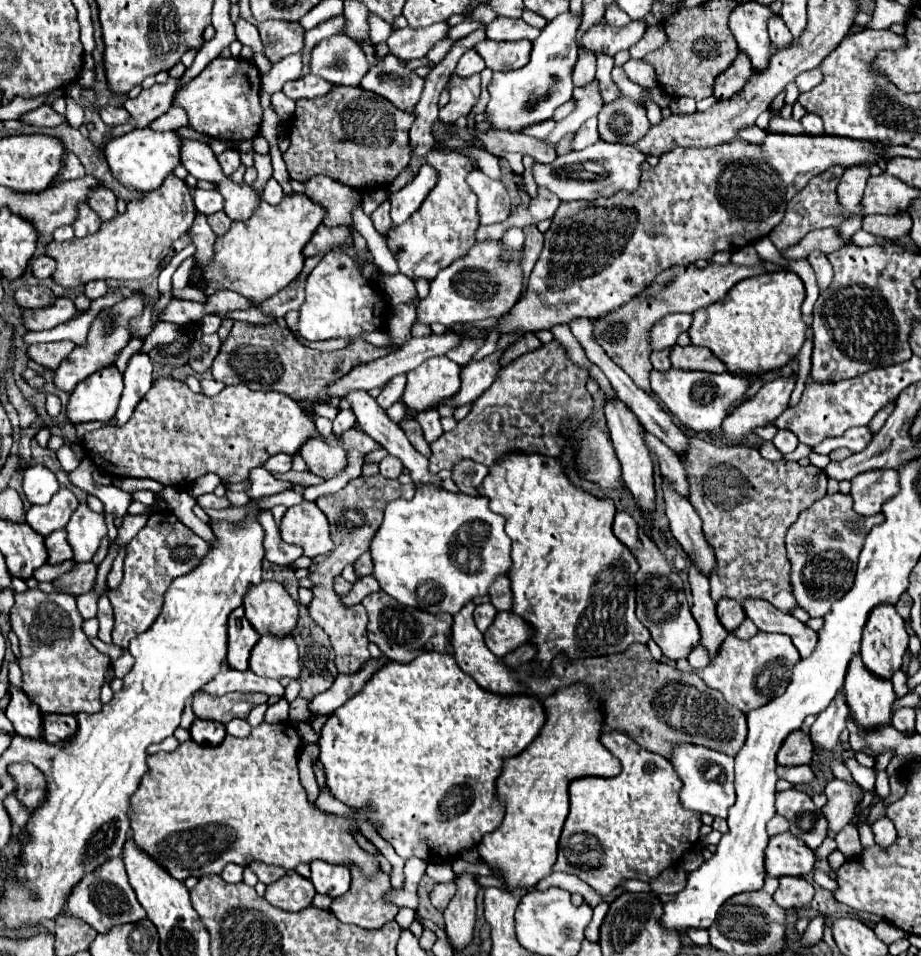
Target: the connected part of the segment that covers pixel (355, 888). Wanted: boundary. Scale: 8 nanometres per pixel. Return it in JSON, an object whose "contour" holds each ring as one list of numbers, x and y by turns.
{"contour":[[351,870,351,874,353,874,353,882,351,882,349,892,345,892,341,898,335,898,331,902,331,912,341,922,355,924,361,928,381,928,385,922,391,922,397,916,399,908,395,904,383,902,383,892,391,888,389,876,385,872,381,872,377,878,361,878,361,874,357,874,357,870]]}

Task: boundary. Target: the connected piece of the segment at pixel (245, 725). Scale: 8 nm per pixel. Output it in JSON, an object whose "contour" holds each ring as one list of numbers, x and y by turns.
{"contour":[[233,718,233,720,227,724,227,734,231,734,231,736,245,738,249,732,251,732,251,726,249,726,249,722,243,720,243,718]]}

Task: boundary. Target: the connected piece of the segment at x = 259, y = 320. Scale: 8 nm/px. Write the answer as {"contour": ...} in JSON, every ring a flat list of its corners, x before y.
{"contour":[[251,308,251,310,243,310,243,312,231,312,231,314,221,314,221,318,233,318,233,320,245,320,249,324,271,324,271,318,261,316,259,310]]}

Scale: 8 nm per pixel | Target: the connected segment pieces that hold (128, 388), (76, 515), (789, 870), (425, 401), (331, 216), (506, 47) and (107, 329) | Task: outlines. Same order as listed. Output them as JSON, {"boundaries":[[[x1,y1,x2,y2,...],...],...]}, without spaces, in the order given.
{"boundaries":[[[135,352,127,364,125,374,123,374,125,376,125,390,123,390,123,396,121,396,117,414,115,414,115,426,121,426,131,418,137,402,151,388,151,384,153,384,151,372,153,372,153,366,151,366,149,354]],[[79,504,79,508,71,514,65,530,69,534,69,544,73,546,73,560,89,562,97,552,101,540,107,536,105,514,89,510,87,504]],[[777,834,769,840,765,850,767,876,805,876,813,870,813,864,813,850,799,838,793,838,793,834]],[[447,356,429,358,407,374,407,388,401,400,413,410,435,408,443,398,449,398,459,390,459,372,461,366]],[[323,174,305,180,303,186,305,194,309,194,313,202,321,202,321,206,327,206,325,210,329,210,329,214,325,216,325,226,351,226,351,210,361,202,359,194]],[[483,40,475,46,475,50,491,70,513,70,529,62,531,42,529,40,517,40,517,42]],[[125,298,125,300,117,302,115,306,101,310,97,314,97,318,93,320,91,328,89,328,87,342,81,344,81,346,75,346,75,350,57,368,57,372,55,372,55,386,65,390,65,392,71,392,77,382,81,382,89,374,109,366,117,358,117,354,129,344,129,340,131,340,131,320,141,316,143,308,145,308,145,304,139,298]]]}

